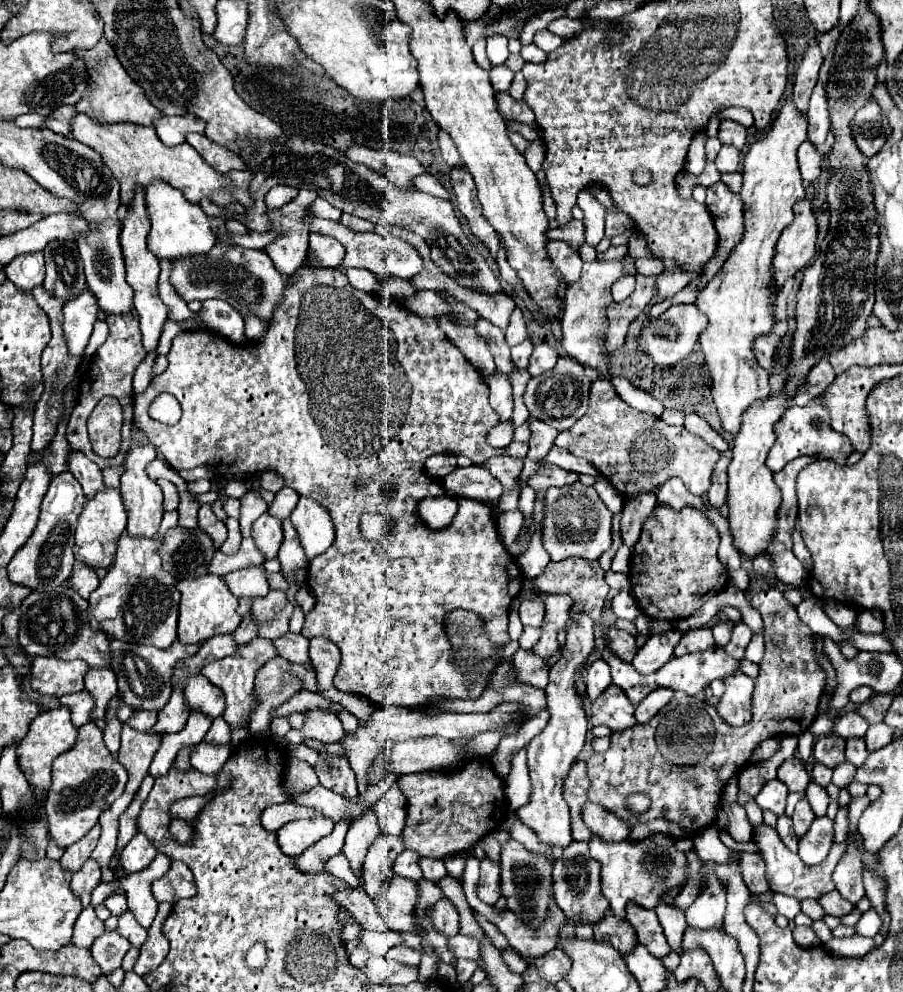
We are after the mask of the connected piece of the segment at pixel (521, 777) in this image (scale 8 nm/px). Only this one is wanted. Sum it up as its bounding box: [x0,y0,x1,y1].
[504,749,530,811]

